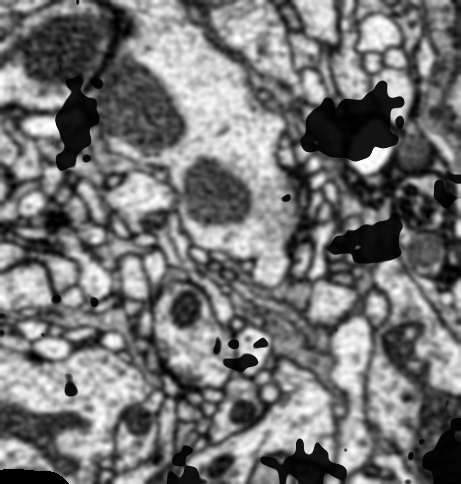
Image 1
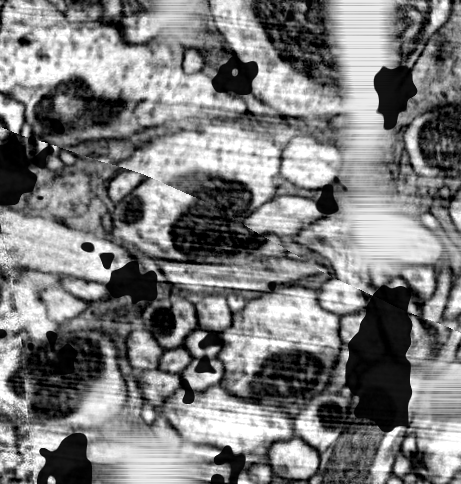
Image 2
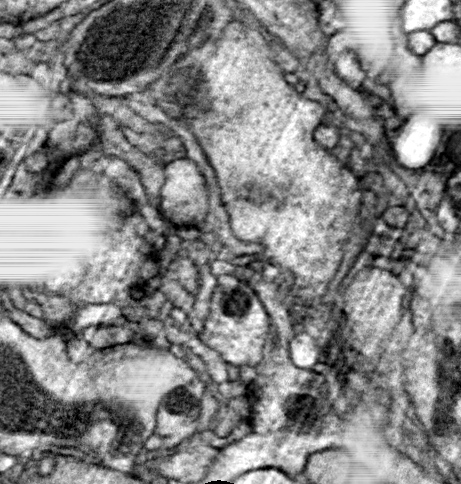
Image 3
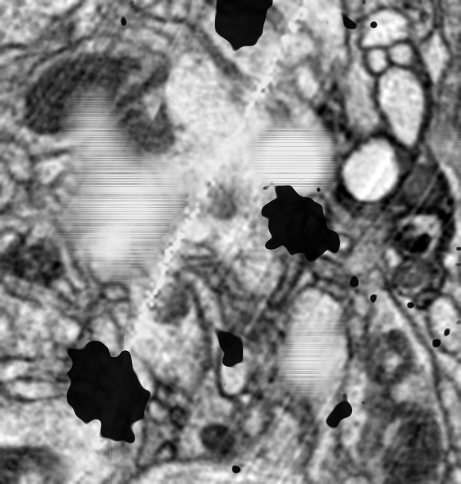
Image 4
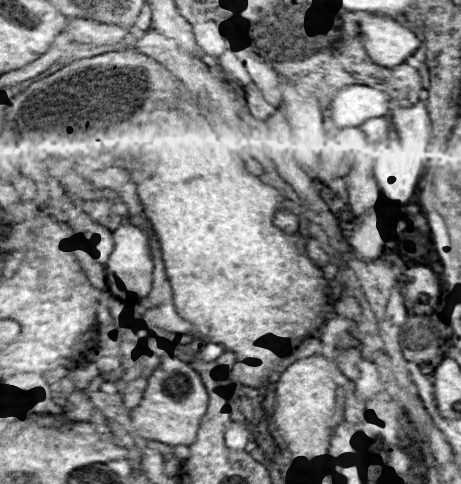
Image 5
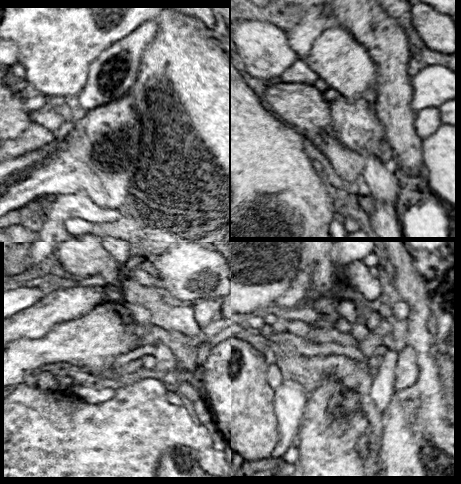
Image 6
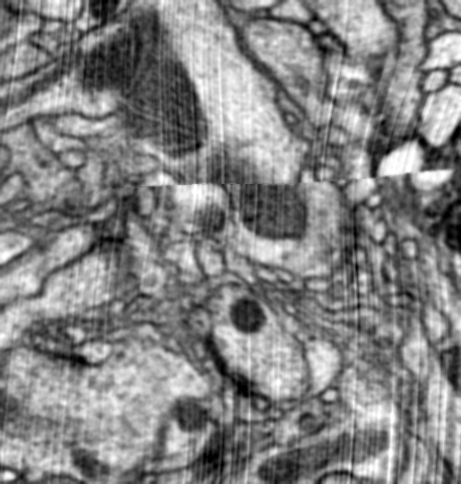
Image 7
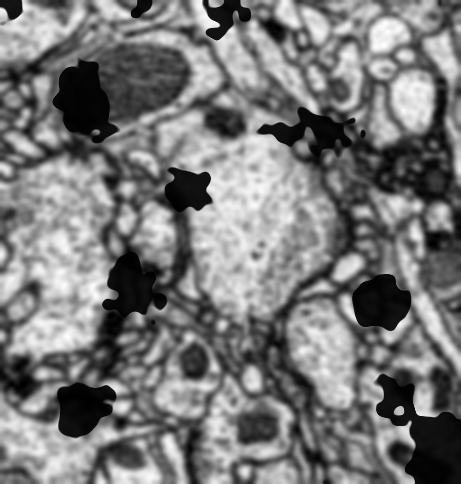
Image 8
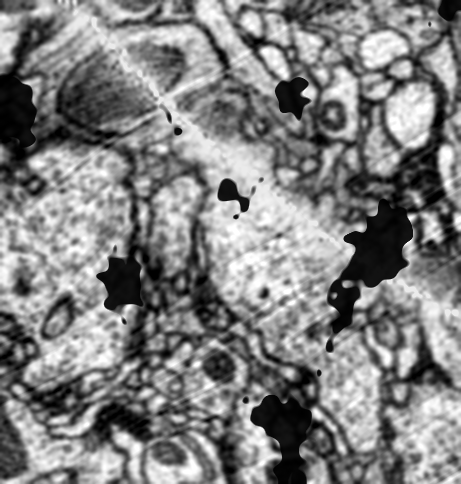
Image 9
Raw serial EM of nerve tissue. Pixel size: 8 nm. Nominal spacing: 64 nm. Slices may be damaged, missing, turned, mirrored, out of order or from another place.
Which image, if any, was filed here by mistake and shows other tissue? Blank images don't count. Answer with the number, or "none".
2

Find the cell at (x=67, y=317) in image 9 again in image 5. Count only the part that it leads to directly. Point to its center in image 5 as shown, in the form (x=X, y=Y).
(x=1, y=335)

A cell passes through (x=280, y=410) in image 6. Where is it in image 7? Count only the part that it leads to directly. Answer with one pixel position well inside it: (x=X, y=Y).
(x=325, y=361)

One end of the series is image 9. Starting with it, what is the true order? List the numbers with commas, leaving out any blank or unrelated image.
9, 8, 5, 3, 4, 1, 7, 6

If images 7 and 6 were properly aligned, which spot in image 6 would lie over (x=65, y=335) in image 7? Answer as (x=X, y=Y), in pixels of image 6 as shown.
(x=66, y=374)

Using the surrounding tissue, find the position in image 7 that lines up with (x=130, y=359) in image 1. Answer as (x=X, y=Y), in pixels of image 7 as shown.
(x=185, y=355)

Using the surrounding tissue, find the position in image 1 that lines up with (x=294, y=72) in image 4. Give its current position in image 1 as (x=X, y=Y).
(x=298, y=75)

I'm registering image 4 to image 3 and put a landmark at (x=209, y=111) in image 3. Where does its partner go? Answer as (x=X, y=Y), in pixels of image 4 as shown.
(x=165, y=137)

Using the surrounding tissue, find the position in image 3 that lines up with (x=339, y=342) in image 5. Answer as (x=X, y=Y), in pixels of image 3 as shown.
(x=395, y=254)

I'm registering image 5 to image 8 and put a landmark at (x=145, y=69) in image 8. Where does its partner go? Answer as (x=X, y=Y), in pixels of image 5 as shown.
(x=111, y=89)

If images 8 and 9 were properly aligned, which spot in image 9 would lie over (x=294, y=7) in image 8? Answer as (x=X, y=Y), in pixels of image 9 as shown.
(x=279, y=25)

